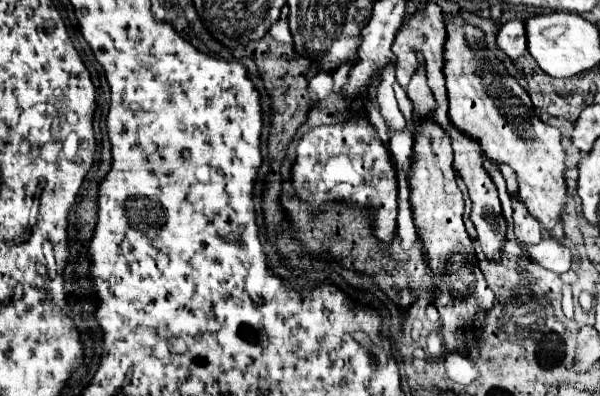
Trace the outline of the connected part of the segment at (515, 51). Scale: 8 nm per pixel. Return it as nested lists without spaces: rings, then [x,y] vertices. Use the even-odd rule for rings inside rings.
[[[514,19],[500,27],[496,35],[498,49],[508,55],[512,61],[522,57],[526,53],[526,37],[524,37],[524,21]]]

